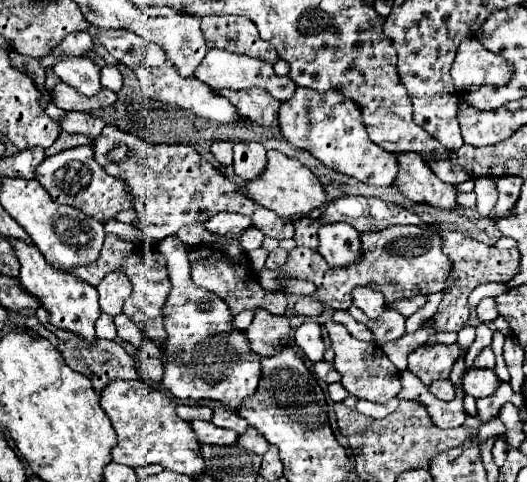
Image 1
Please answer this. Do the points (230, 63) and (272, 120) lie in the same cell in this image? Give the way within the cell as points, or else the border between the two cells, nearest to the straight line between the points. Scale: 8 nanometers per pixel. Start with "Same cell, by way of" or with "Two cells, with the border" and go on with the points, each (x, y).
Two cells, with the border (216, 92), (223, 89), (240, 91), (258, 87), (268, 91), (269, 95), (272, 95), (281, 102)

